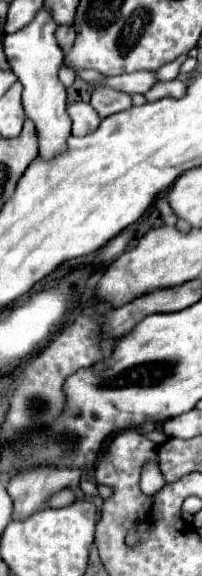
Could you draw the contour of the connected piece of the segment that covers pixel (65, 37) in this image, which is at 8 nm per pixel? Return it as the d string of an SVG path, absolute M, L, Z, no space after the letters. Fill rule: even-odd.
M58 26L55 36L58 40L59 45L61 46L63 52L66 54L69 52L76 38L76 32L71 26Z

